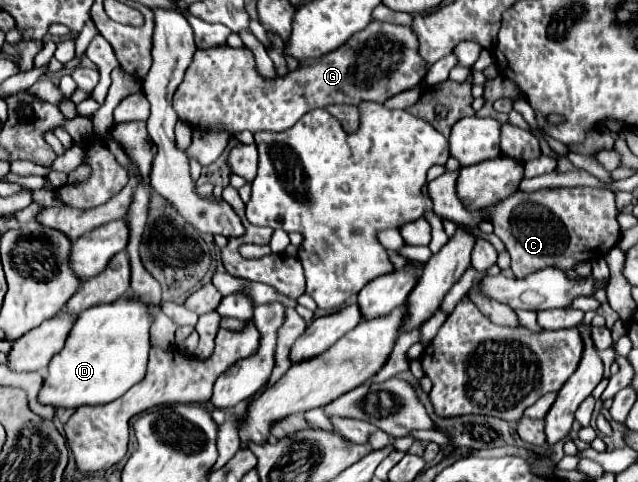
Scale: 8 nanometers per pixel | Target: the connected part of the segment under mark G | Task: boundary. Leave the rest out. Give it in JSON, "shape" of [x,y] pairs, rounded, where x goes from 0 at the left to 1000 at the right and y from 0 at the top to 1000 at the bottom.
{"shape":[[[583,41],[555,75],[567,75],[567,87],[555,100],[542,87],[517,112],[473,124],[470,141],[455,145],[448,158],[433,158],[429,166],[414,166],[404,154],[398,112],[386,95],[361,100],[348,91],[307,104],[285,174],[273,191],[273,228],[282,249],[298,253],[310,270],[357,270],[361,278],[379,270],[442,274],[458,266],[492,224],[602,212],[611,199],[646,187],[665,166],[671,141],[655,112],[655,79],[646,58]]]}

